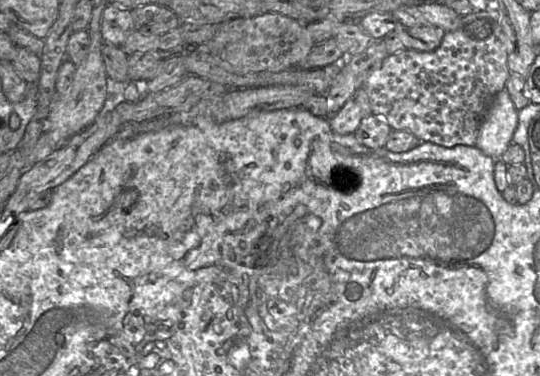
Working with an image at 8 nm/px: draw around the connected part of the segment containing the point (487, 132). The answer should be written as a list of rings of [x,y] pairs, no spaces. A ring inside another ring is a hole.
[[[504,88],[497,93],[487,109],[475,146],[486,155],[499,159],[512,143],[517,124],[518,110]]]

